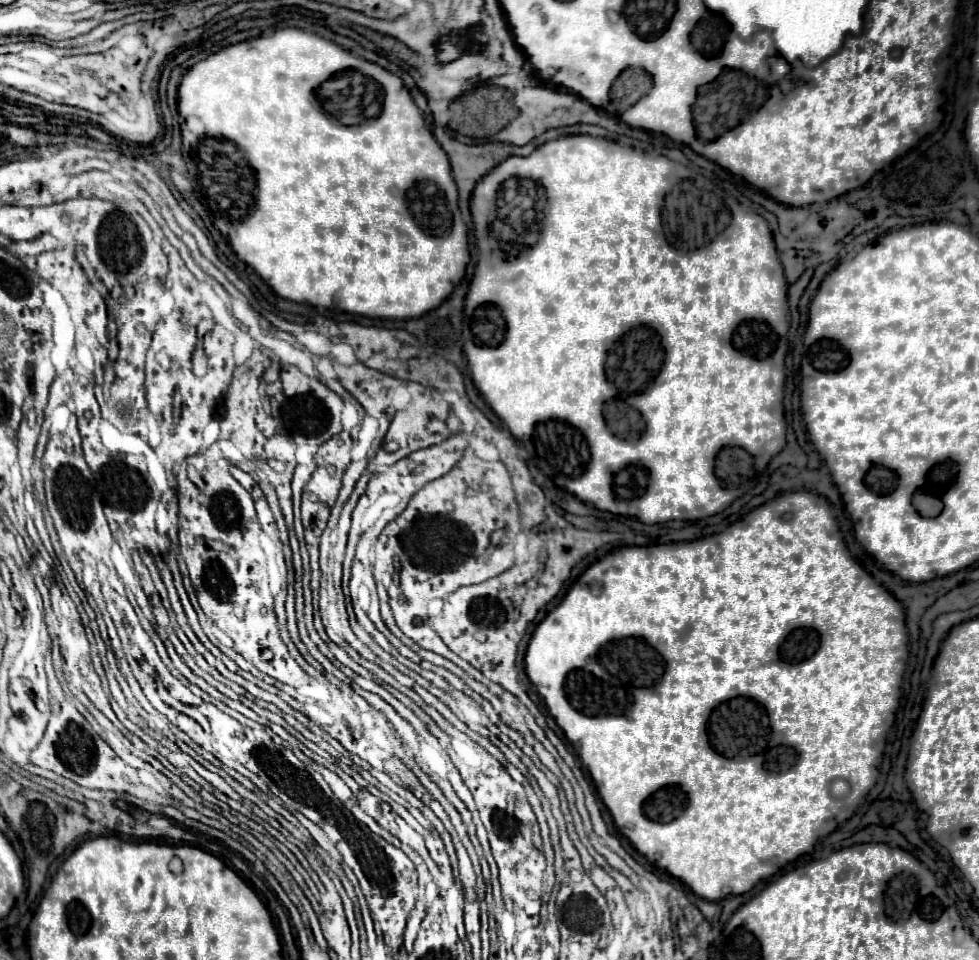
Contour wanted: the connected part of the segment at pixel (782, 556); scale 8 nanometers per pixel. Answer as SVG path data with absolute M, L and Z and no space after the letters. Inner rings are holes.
M787 492L778 495L773 500L755 508L751 514L746 514L739 520L730 524L725 530L703 538L695 542L673 542L673 544L653 544L653 546L625 546L613 554L607 554L603 560L595 562L579 580L577 584L567 592L565 600L547 614L547 618L537 626L525 654L525 670L529 680L535 684L537 692L543 696L551 716L557 720L557 724L563 728L567 740L573 746L579 746L579 756L581 762L587 766L593 782L597 784L599 796L609 808L615 824L619 830L633 842L633 846L649 858L649 862L657 864L659 868L665 868L669 874L675 878L683 880L695 894L699 894L705 900L721 900L725 896L737 896L743 892L749 892L759 880L773 876L779 872L787 862L793 862L801 854L807 854L813 850L815 842L827 834L831 834L839 824L849 820L855 814L855 808L859 800L875 786L877 774L879 774L879 764L885 748L885 736L889 728L895 722L895 710L899 706L899 690L901 690L901 680L903 672L907 666L907 626L905 626L905 612L901 602L885 588L873 580L871 574L867 574L855 558L849 554L839 526L827 508L829 502L817 502L823 500L823 496L813 494L813 492ZM845 782L847 784L847 794L839 794L835 784Z

